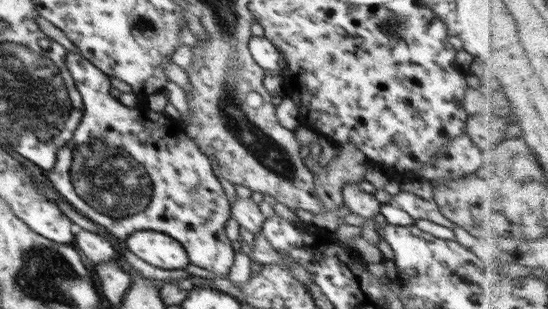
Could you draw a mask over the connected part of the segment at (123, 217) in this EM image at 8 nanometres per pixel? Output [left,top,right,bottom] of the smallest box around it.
[46,52,234,278]

